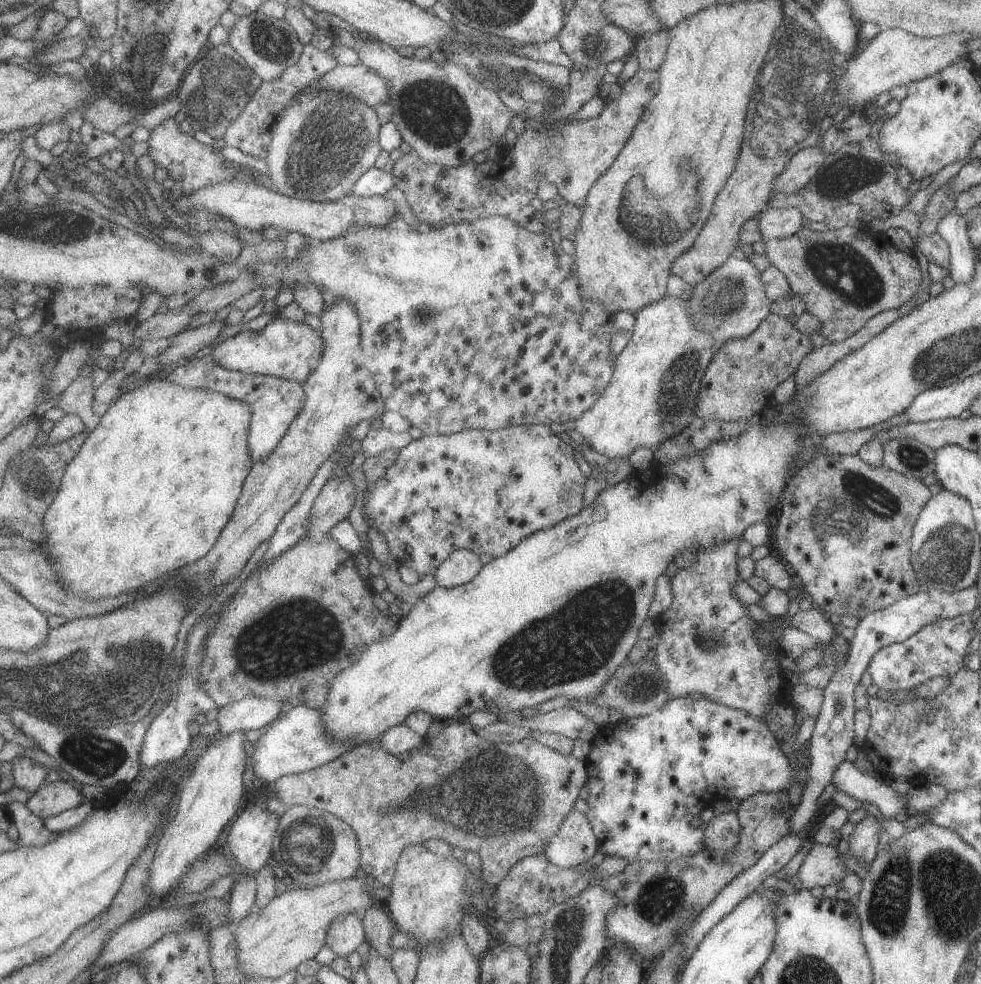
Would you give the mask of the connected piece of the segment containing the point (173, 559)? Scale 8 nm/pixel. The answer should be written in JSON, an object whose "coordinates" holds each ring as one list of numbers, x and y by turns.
{"coordinates":[[165,374,147,378,142,384,136,383,134,388,117,397,101,415,101,424,90,433,80,453,68,466,57,498,48,508,45,517,48,540,39,546,49,554,54,563,58,564,56,571,66,589,86,599,136,593,139,589,147,589,153,581,156,581,157,577,163,577,165,573,172,573,205,556,213,546,214,540,219,536,221,529,227,524,240,495,244,478,254,463,247,444,249,423,250,408,244,402,209,389,183,388,166,379]]}

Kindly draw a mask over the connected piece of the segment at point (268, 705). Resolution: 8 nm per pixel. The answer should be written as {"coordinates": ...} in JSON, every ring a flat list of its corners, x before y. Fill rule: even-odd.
{"coordinates":[[255,695,244,696,240,701,223,705,216,715,219,735,235,731,257,730,265,726,281,712,282,702]]}

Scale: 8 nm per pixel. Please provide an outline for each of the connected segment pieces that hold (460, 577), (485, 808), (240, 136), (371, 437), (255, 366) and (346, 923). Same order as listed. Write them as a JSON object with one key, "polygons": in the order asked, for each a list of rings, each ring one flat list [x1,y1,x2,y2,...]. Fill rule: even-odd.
{"polygons":[[[467,549,454,550,434,571,436,586,450,589,465,584,479,572,481,565,474,552]],[[468,719,449,722,448,726,442,728,436,738,425,735,422,739,424,743,420,747,410,750,410,757,406,761,403,758,397,759,393,755,386,753,377,741,367,741,357,747,353,747,350,751,338,756,331,762,325,763,323,766,311,770,307,769,300,773,283,775,281,778,274,780,273,784,263,787,263,790,267,790,267,792,263,794,261,800,265,802,276,794,277,798,285,806,285,809,290,806,305,805,306,807,313,807,320,811,331,813,334,817,342,820,347,826,353,829,357,837,360,850,360,870,372,876,380,884,389,885,392,881,397,858,403,848,409,845,419,845,421,842,428,841,429,839,441,839,448,844,449,848,457,847,464,852,468,850,477,852,478,858,481,860,479,866,482,868,481,878,487,885,495,888,514,863,522,858,538,855,545,850,549,839,555,834,563,818,573,808,573,802,578,796,577,794,579,794,579,789,586,782,586,768,584,763,575,759,572,755,562,755,540,744,531,737,513,741,512,743,508,743,505,740,498,743,486,741,471,729,471,723]],[[313,45,302,46,301,54,295,64,288,66,277,78,269,82,261,82,257,90,250,96,249,102,243,107,239,116,227,127,221,139,226,146,233,146,241,152,265,161,267,147,276,120,282,114,286,105,292,100,296,93,305,89,310,82,316,81,322,74,335,68,337,61,325,51,316,49]],[[383,427,379,429,370,428,360,442,361,454,364,457,372,457,387,449,398,452,398,450,401,450,411,442,411,435,407,431,404,433,394,433]],[[275,316,259,331,247,329,217,343,209,354,225,370,248,375,273,375,303,384,317,366,323,349,323,339,309,325]],[[355,913,337,915,329,923,325,944,337,956,346,957,366,940,362,920]]]}

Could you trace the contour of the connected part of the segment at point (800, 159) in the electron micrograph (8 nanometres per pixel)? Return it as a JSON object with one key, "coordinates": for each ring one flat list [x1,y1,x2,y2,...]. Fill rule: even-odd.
{"coordinates":[[817,145,799,149,774,178,773,192,791,194,805,186,823,164,824,152]]}

